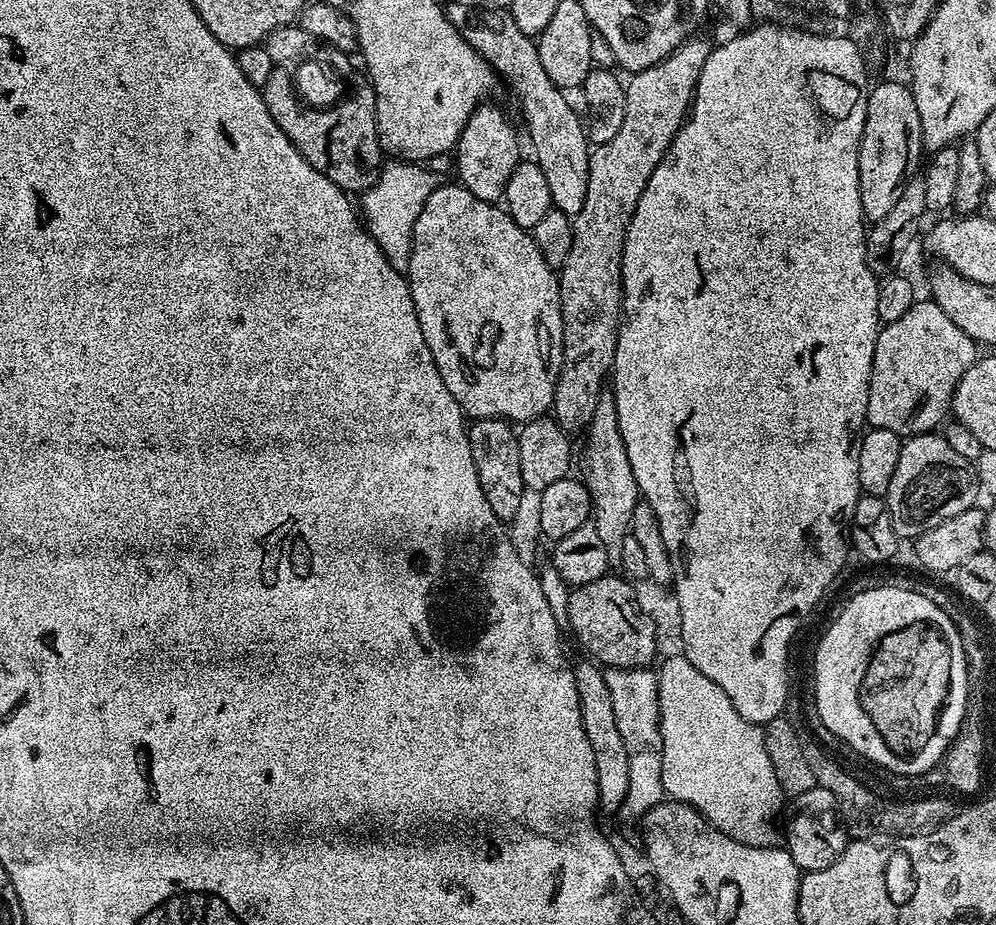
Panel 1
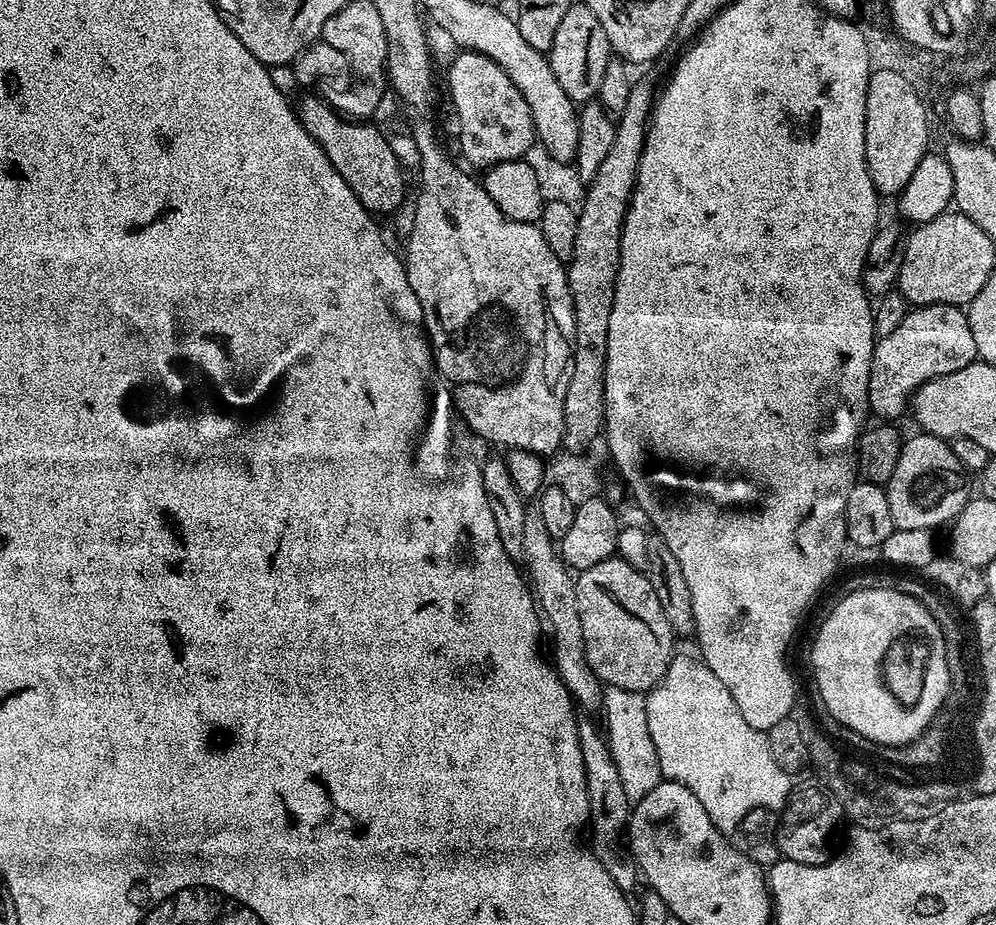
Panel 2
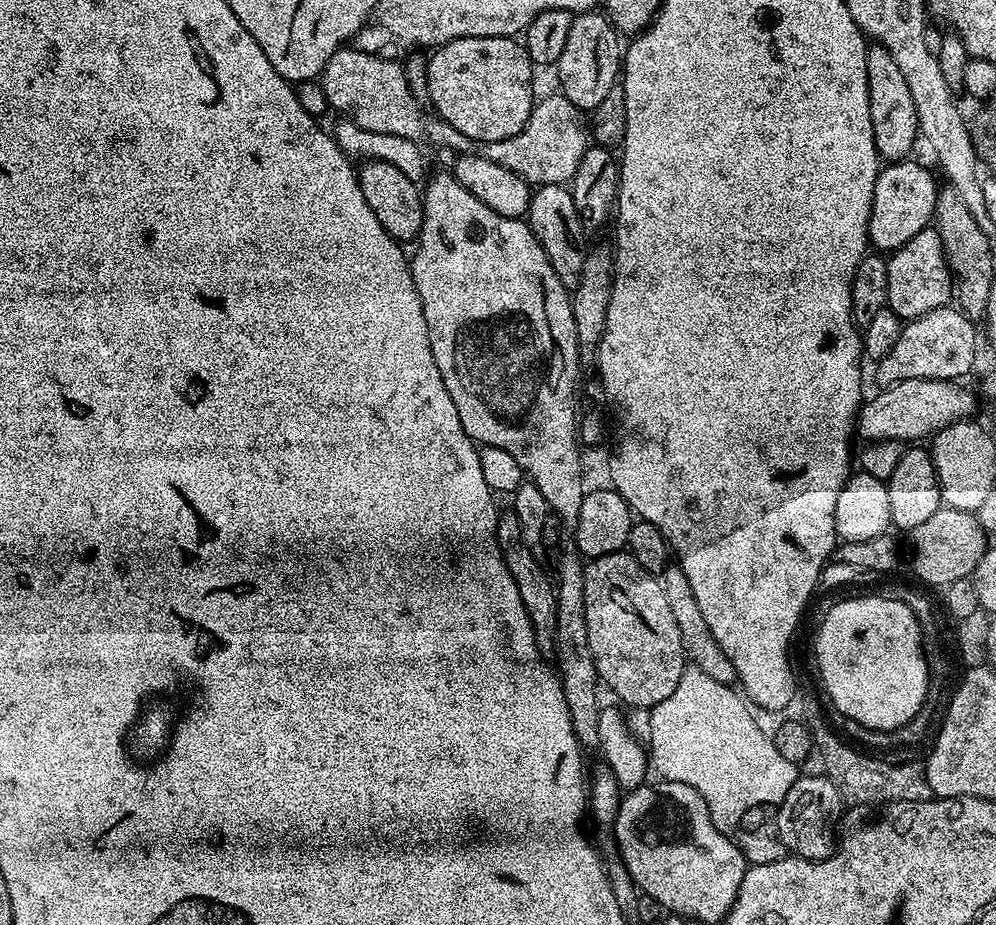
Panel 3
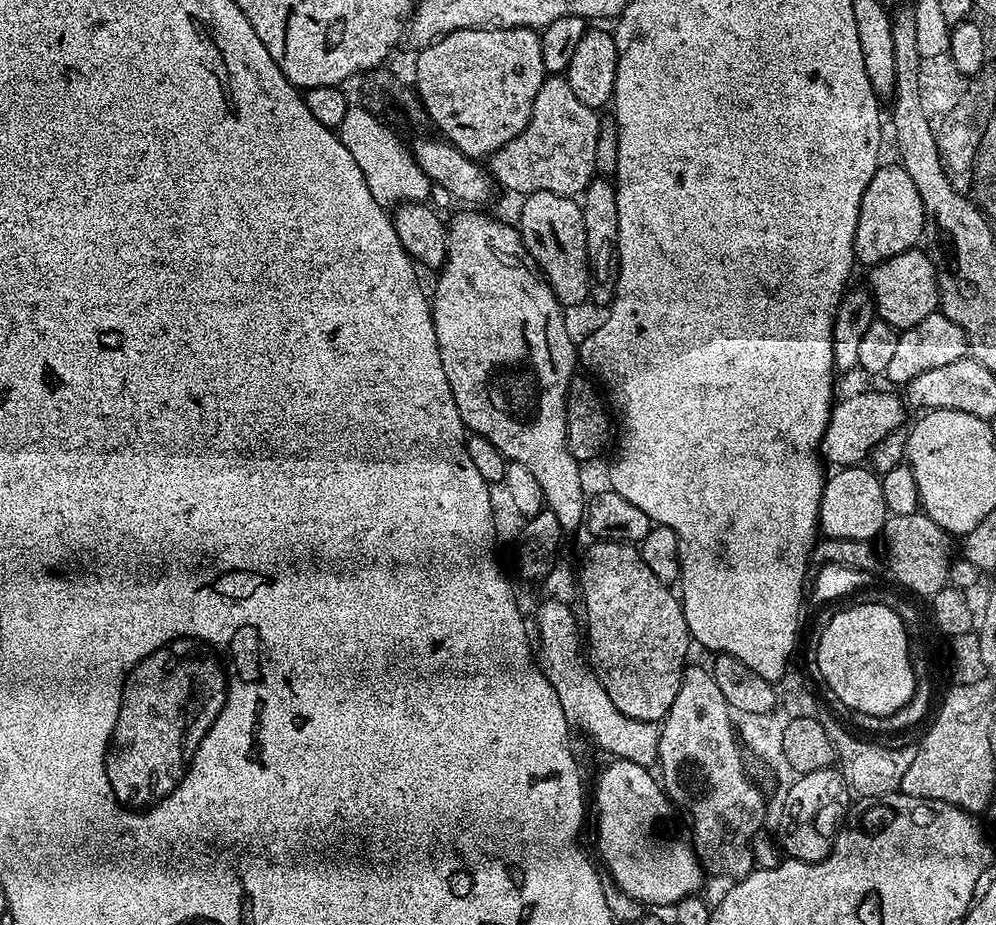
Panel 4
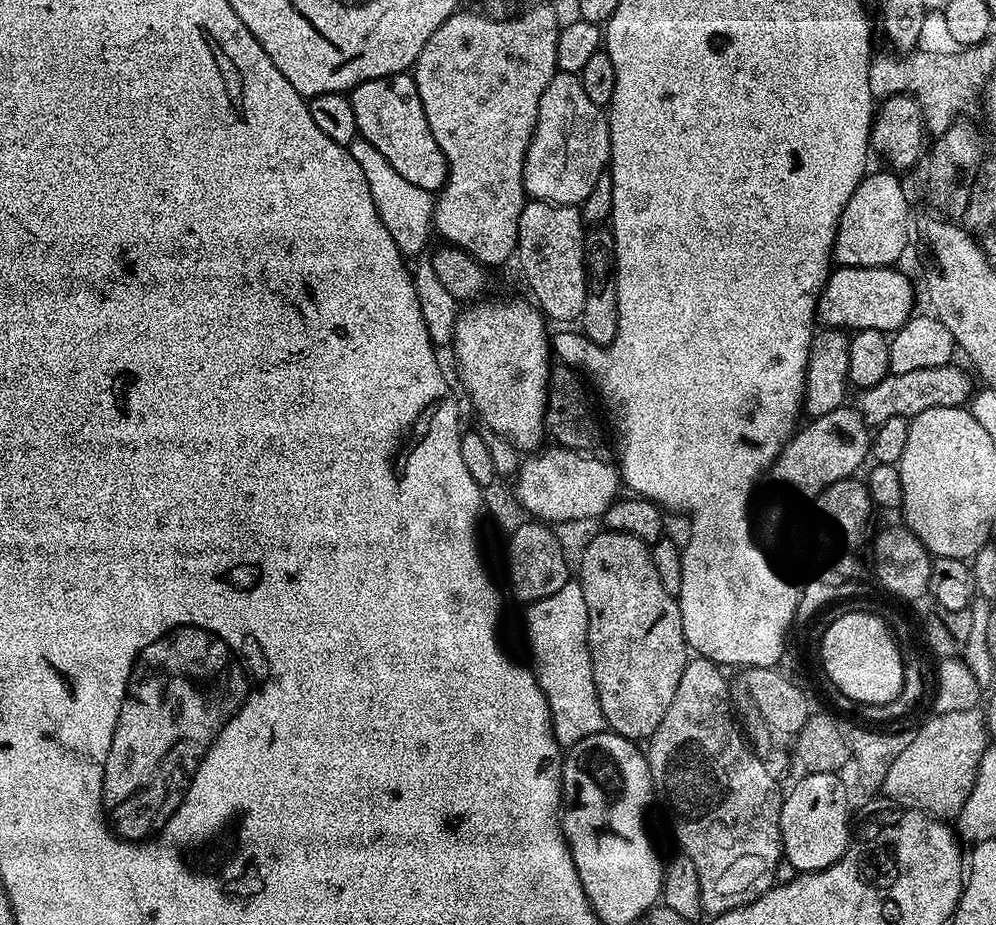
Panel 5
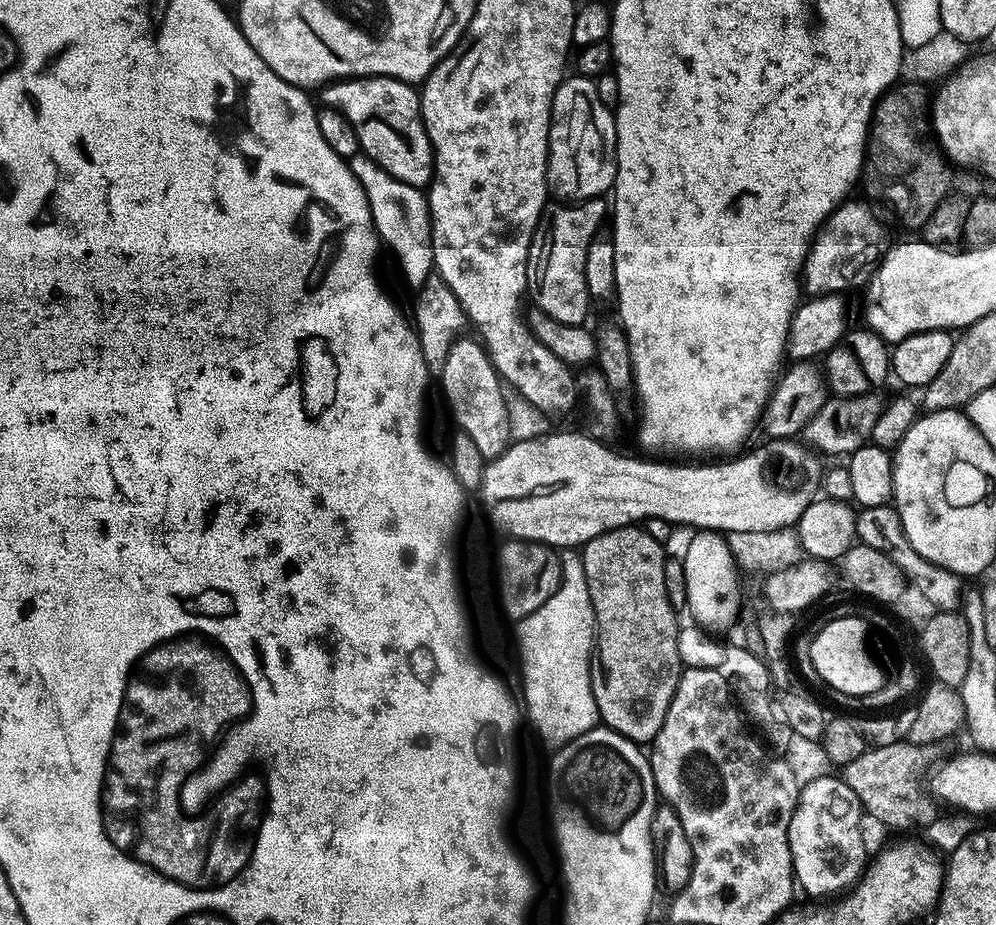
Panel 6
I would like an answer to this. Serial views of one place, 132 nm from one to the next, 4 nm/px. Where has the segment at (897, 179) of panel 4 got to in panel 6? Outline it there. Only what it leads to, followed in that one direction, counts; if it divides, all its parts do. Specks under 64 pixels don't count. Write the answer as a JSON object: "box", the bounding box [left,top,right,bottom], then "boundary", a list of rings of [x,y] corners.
{"box":[802,202,884,297],"boundary":[[[845,202],[832,211],[812,238],[812,248],[804,259],[802,288],[809,297],[848,294],[851,288],[865,287],[866,281],[884,259],[884,228],[864,204]]]}

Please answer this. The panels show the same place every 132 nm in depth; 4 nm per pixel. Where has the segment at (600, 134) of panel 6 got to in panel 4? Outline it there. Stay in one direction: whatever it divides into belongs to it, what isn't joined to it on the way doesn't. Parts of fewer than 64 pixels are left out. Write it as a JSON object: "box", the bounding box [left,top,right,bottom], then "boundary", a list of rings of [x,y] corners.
{"box":[487,75,600,197],"boundary":[[[549,75],[538,90],[538,98],[534,98],[530,122],[522,134],[510,138],[487,157],[493,181],[519,194],[549,192],[575,197],[583,193],[596,171],[600,121],[597,109],[578,102],[563,75]]]}

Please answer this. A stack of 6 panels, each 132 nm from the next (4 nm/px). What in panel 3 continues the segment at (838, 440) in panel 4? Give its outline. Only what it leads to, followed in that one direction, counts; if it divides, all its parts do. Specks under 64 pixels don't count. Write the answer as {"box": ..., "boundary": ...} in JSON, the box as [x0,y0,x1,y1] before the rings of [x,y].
{"box":[858,380,978,442],"boundary":[[[907,380],[906,382],[898,382],[897,384],[885,387],[883,390],[880,390],[880,393],[877,394],[876,397],[873,398],[872,401],[865,403],[863,407],[861,407],[858,413],[858,432],[860,432],[865,437],[863,438],[865,441],[871,442],[874,440],[899,440],[901,442],[920,442],[920,439],[923,436],[931,437],[933,434],[940,432],[943,428],[950,427],[951,424],[961,423],[965,418],[971,417],[968,416],[972,411],[976,408],[976,400],[978,404],[978,396],[975,391],[967,392],[966,389],[963,388],[963,383],[954,381],[954,380]]]}

